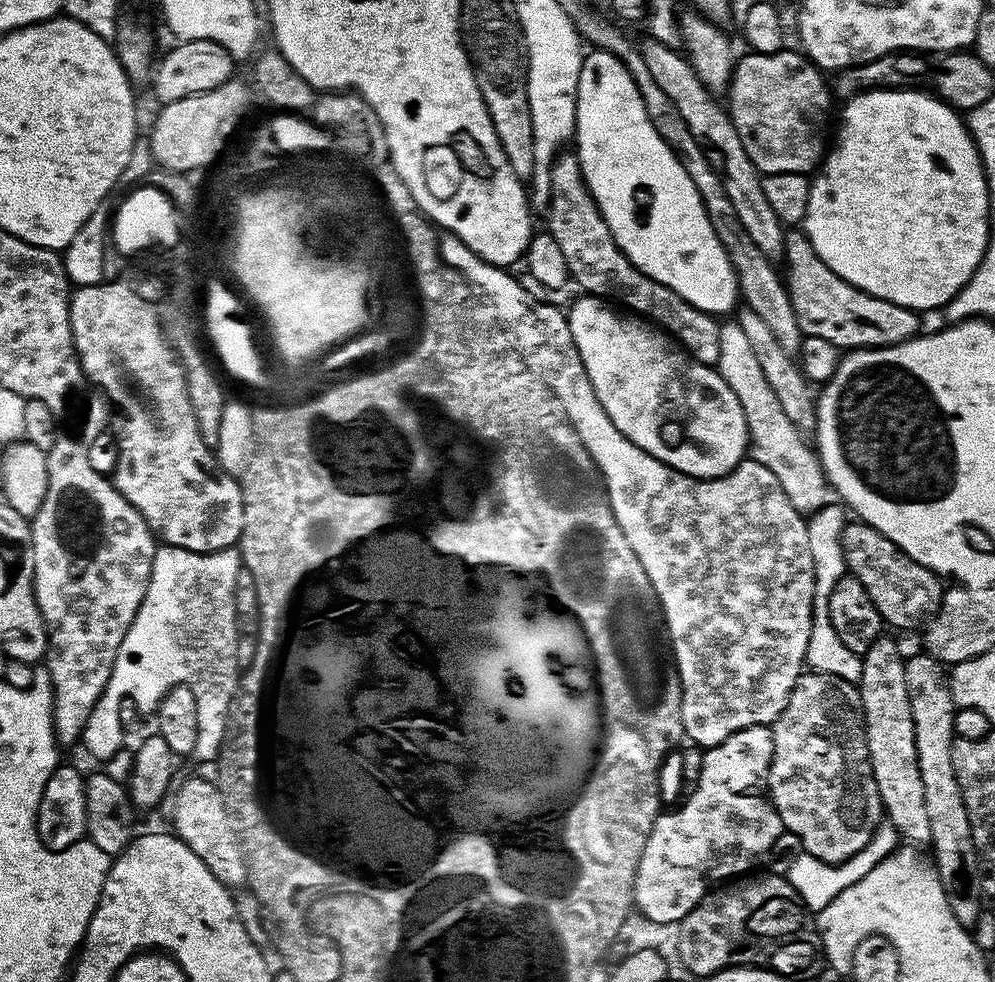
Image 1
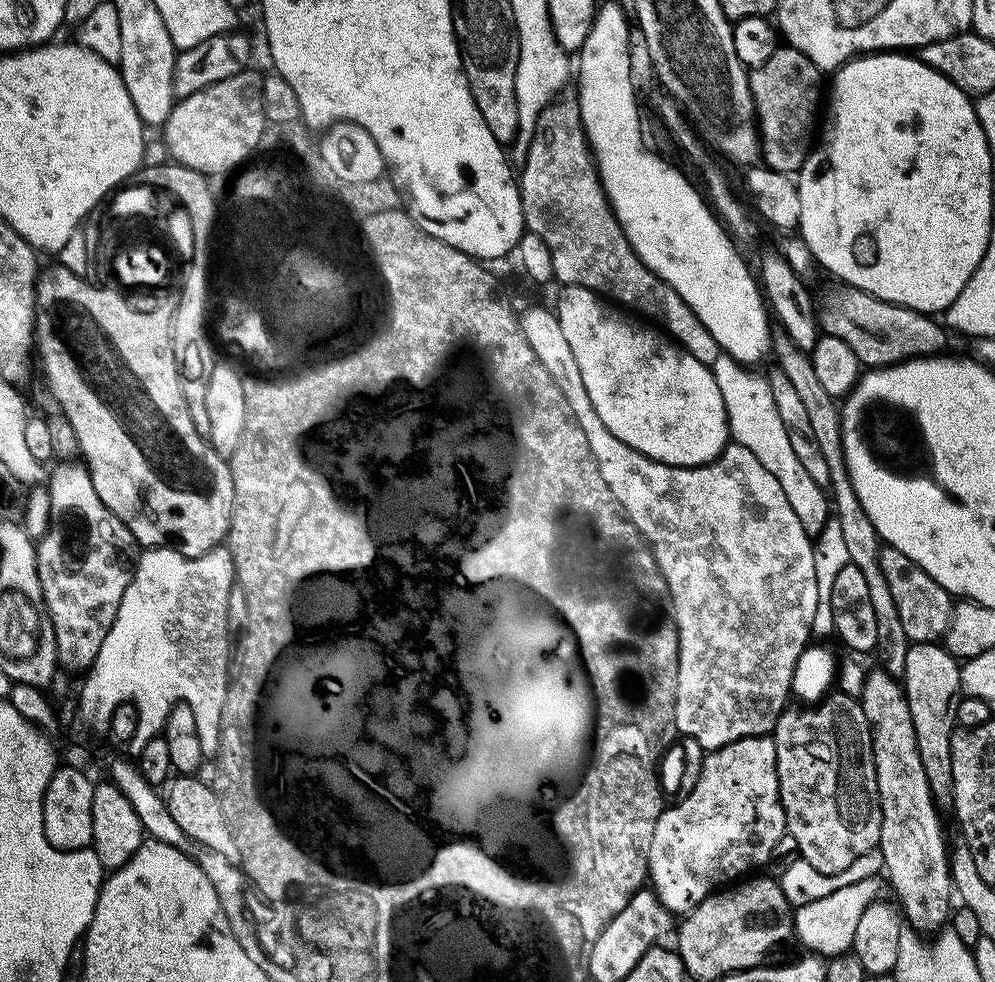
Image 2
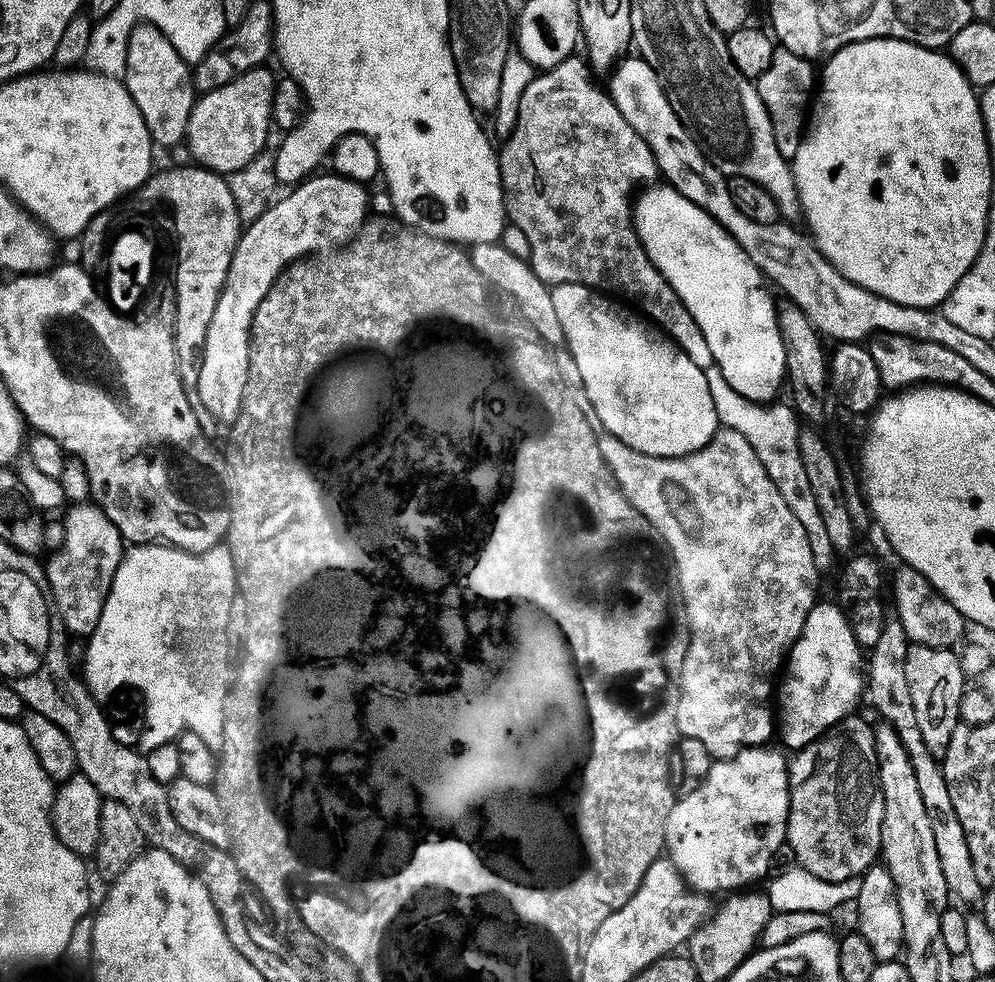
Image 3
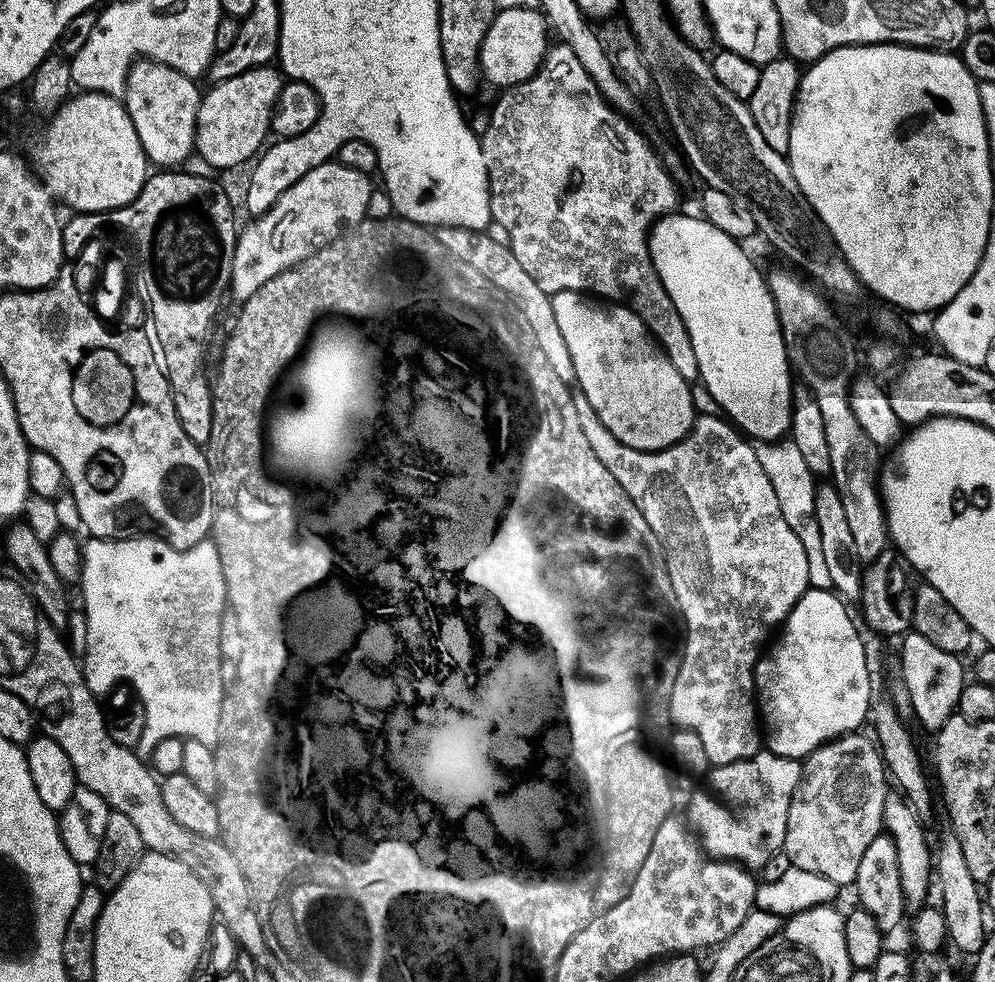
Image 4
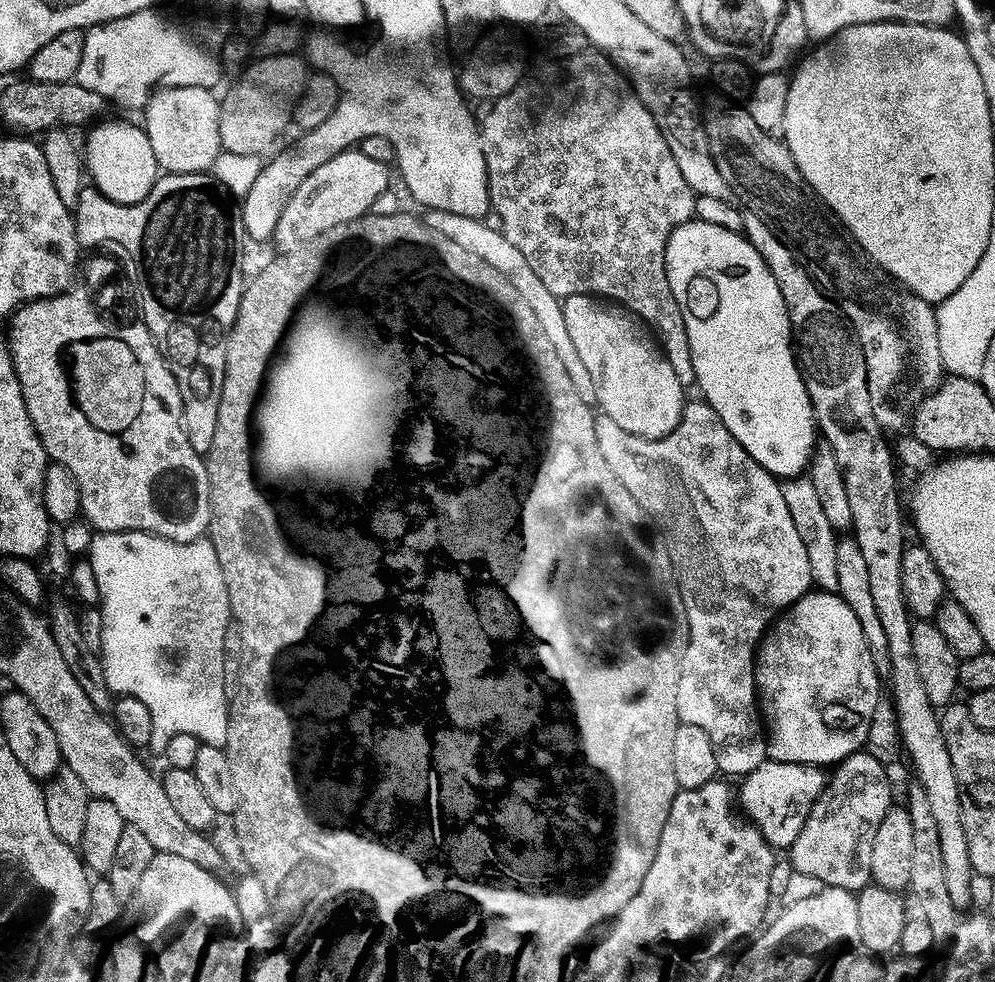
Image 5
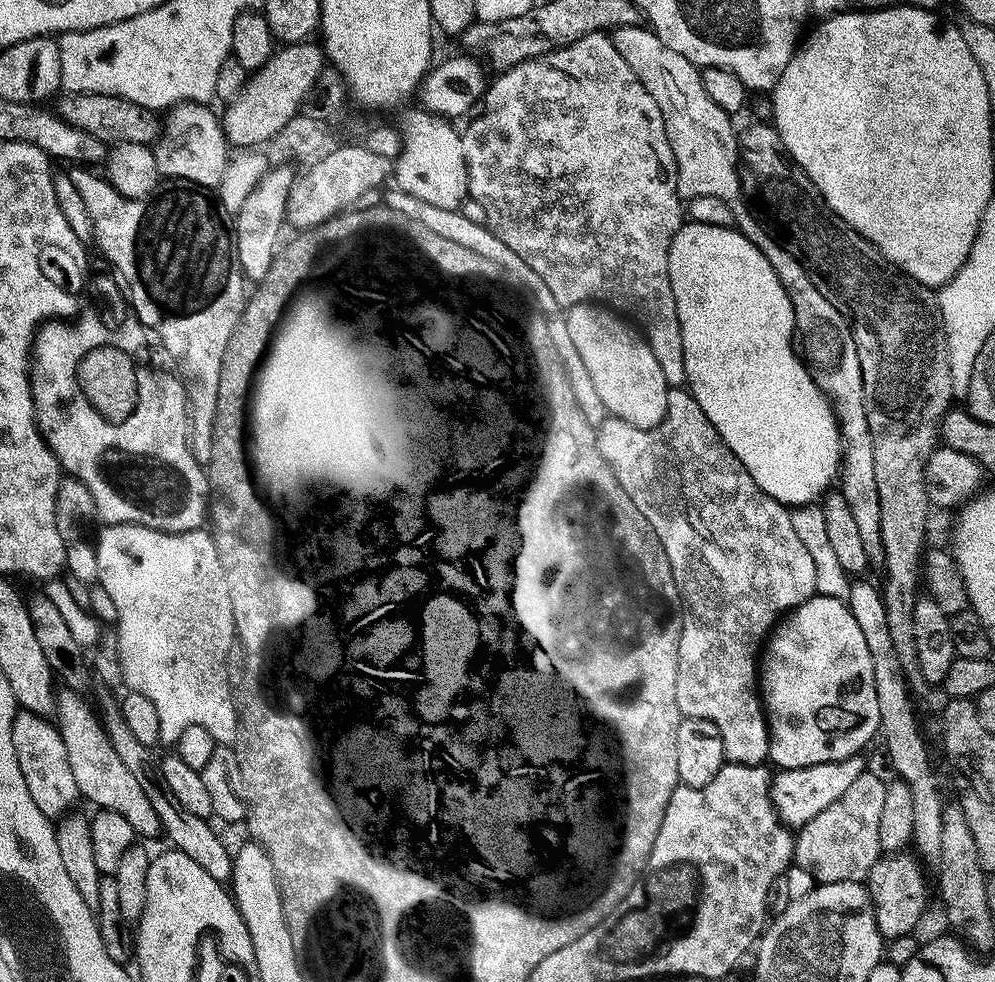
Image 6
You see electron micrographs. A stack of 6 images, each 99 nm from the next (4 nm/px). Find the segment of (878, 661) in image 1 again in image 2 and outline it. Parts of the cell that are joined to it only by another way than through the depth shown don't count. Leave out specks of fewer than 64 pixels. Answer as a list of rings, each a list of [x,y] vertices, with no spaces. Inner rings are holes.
[[[883,670],[875,671],[869,671],[865,675],[864,689],[858,699],[868,724],[872,727],[872,753],[876,763],[878,794],[882,806],[882,830],[878,850],[884,859],[886,877],[888,876],[897,898],[900,899],[899,907],[902,909],[903,919],[907,923],[909,920],[913,924],[909,925],[917,933],[936,934],[949,923],[950,909],[954,904],[950,852],[947,847],[944,849],[944,832],[940,829],[940,816],[936,813],[937,801],[930,790],[930,782],[926,782],[926,770],[922,770],[922,758],[918,754],[914,722],[910,718],[910,706],[908,699],[904,697],[901,681]]]

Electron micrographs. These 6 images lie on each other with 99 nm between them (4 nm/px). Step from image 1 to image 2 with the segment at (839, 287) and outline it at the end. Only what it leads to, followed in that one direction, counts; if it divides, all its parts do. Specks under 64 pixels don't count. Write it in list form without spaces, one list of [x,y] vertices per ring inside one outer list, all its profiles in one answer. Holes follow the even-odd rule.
[[[840,286],[818,316],[823,331],[842,338],[864,366],[901,364],[918,356],[934,356],[945,351],[949,333],[943,323],[935,324],[931,315],[880,300],[860,288]]]

